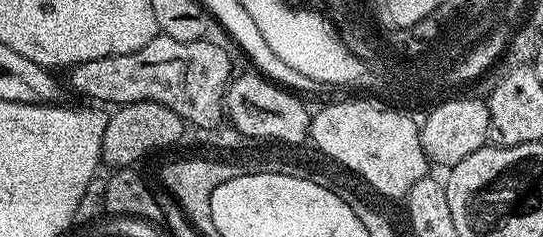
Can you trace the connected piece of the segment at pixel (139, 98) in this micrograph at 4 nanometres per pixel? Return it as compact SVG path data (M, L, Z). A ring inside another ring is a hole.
M158 33L143 48L126 54L115 56L103 56L99 60L87 60L78 66L68 67L69 86L77 94L85 98L94 98L97 104L112 104L126 106L136 102L154 102L171 108L190 127L196 129L211 129L220 127L223 122L225 109L225 91L234 77L233 62L229 54L217 42L202 40L199 42L184 42L183 40L171 40L171 36Z

